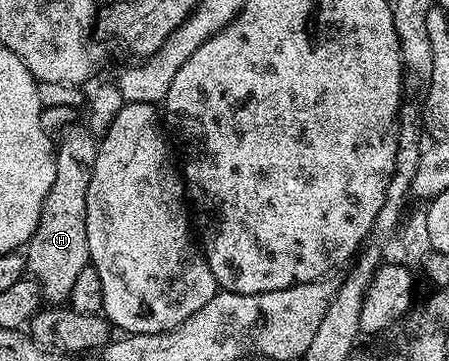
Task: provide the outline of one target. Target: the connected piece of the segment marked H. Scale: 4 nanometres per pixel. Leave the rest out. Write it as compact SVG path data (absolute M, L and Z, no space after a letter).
M88 129L69 130L56 143L55 184L43 200L39 224L24 247L28 277L37 282L42 299L49 304L68 303L79 272L90 265L87 244L87 184L95 172L98 139Z

